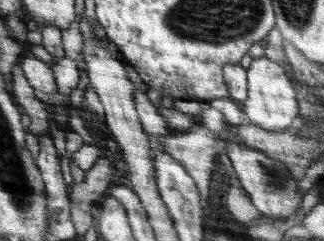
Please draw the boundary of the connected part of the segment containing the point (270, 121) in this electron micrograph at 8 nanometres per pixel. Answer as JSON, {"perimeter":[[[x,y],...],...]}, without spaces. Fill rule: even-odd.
{"perimeter":[[[267,57],[254,58],[246,69],[246,75],[248,95],[243,101],[246,122],[272,131],[281,131],[289,127],[295,116],[299,116],[300,110],[297,110],[296,90],[293,90],[287,78],[288,74],[283,72],[283,67],[277,66],[276,61],[269,60]]]}

